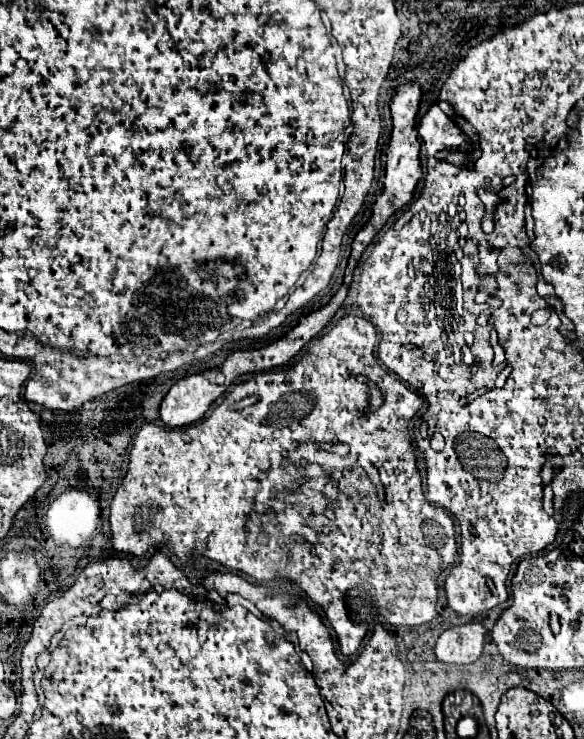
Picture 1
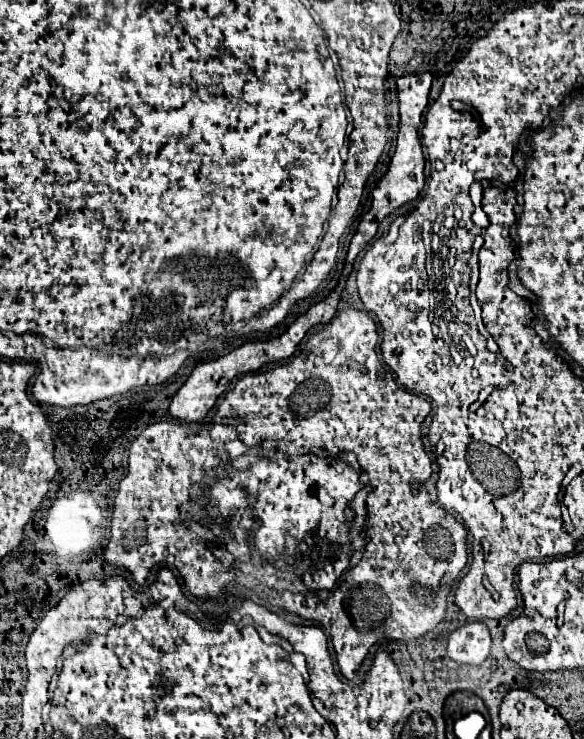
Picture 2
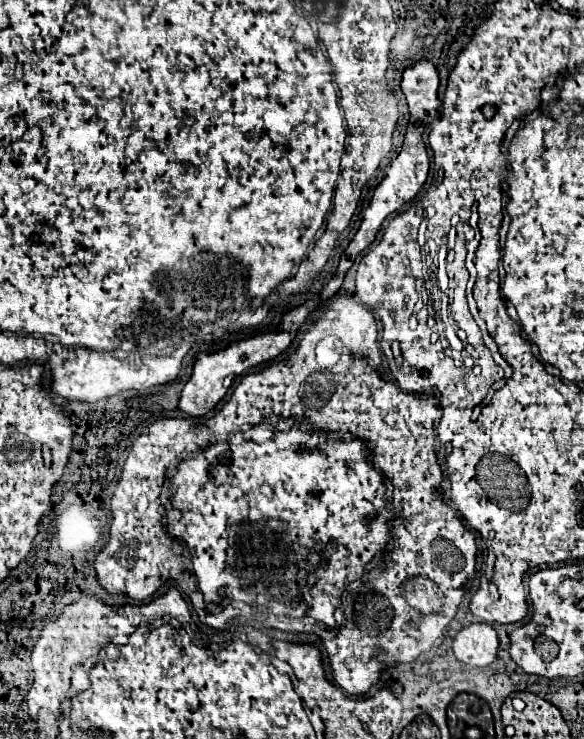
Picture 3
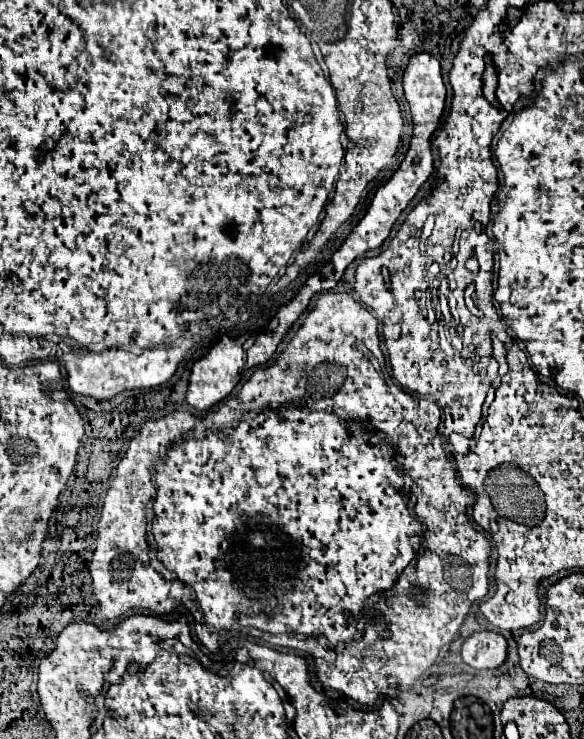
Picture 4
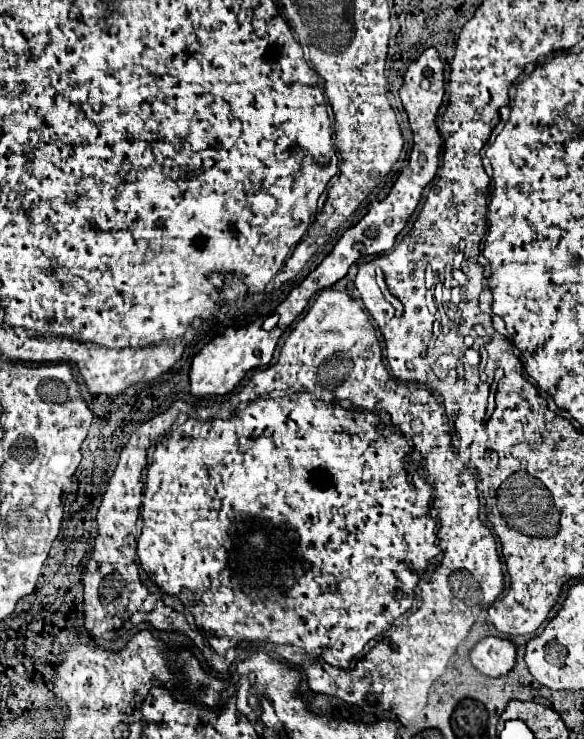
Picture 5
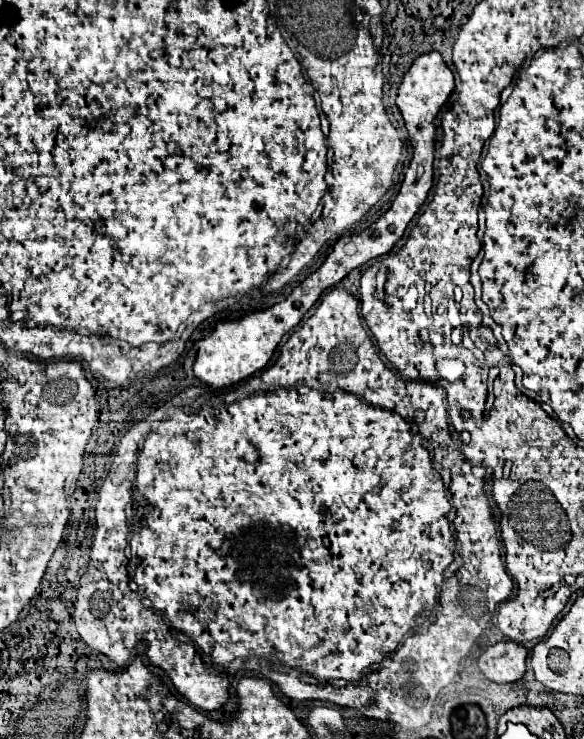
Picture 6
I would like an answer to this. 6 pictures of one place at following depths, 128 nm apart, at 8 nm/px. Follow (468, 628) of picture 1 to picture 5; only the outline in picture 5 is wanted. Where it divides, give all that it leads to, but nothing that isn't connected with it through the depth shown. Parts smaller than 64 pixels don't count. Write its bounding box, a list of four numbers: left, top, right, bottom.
[470,636,516,676]

